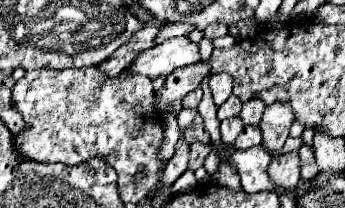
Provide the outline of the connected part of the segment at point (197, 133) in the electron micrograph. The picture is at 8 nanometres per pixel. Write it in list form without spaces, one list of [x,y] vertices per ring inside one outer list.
[[[198,115],[198,117],[192,121],[192,125],[184,131],[184,141],[188,141],[188,143],[200,141],[200,143],[204,143],[204,145],[210,145],[210,135],[208,135],[208,131],[206,131],[204,125],[202,125],[202,117],[200,117],[200,115]]]

